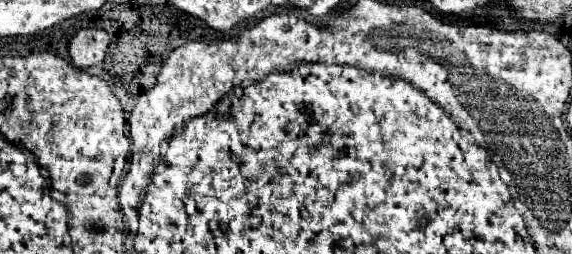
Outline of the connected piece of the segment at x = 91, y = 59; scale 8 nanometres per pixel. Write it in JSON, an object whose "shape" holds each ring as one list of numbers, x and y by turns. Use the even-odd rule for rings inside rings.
{"shape":[[80,29,68,43,68,53,74,67,86,69,104,61,110,37,102,29]]}

